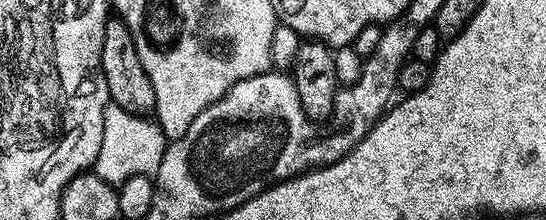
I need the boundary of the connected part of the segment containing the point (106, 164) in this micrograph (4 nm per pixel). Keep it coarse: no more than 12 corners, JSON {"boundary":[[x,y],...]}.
{"boundary":[[107,105],[92,167],[111,184],[158,173],[168,135]]}

